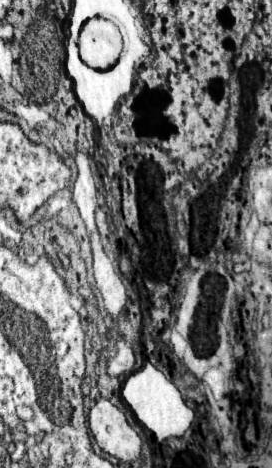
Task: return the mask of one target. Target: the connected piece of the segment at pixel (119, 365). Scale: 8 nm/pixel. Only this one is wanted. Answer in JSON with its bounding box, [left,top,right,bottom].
[107,339,135,375]

